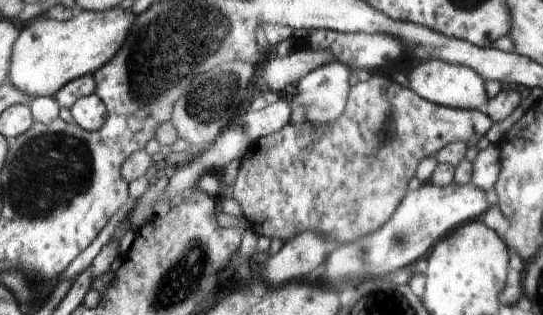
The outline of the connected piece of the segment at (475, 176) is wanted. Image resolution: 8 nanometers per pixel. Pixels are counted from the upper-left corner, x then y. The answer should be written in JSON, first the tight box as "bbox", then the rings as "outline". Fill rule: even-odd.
{"bbox":[471,143,501,197],"outline":[[[497,143],[490,145],[479,151],[475,161],[472,162],[471,182],[477,189],[492,197],[494,185],[501,171],[501,159],[499,157]]]}

